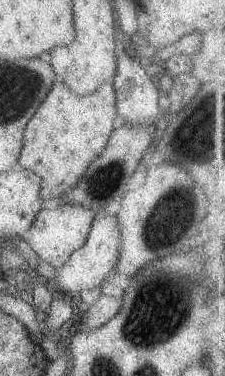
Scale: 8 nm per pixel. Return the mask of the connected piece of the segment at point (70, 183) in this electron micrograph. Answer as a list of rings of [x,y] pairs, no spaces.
[[[108,82],[93,93],[80,96],[64,84],[54,84],[36,114],[25,124],[17,166],[37,174],[43,206],[69,191],[84,176],[88,164],[102,152],[112,132],[112,116],[117,116],[115,102],[114,87]]]

